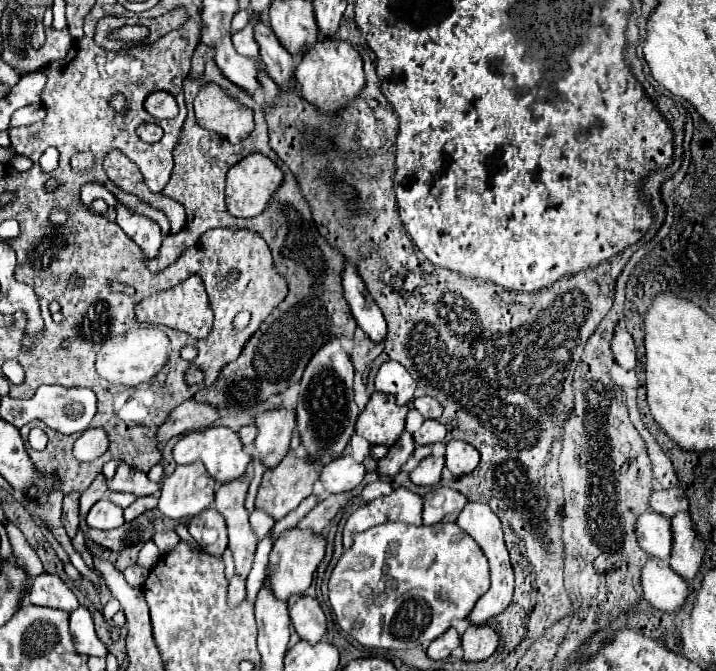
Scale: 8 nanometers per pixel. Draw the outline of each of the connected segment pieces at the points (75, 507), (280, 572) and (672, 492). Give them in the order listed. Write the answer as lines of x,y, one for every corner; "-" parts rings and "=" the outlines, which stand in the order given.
79,492
65,494
63,498
63,526
69,534
69,538
75,536
77,526
79,526
=
301,528
285,530
277,538
277,542
271,550
271,556
269,556
271,588
273,588
275,596
279,596
281,600
289,600
295,594
301,596
311,586
313,574
325,556
325,548
327,548
327,538
313,530
301,530
=
669,488
669,490
655,490
651,494
651,508
661,516
675,516
679,512
689,510
689,502
685,498
683,488

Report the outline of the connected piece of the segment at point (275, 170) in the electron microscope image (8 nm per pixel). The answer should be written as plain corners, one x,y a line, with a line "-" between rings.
251,154
251,156
243,158
226,175
225,200
227,210
233,216
241,216
241,218
259,216
261,204
269,204
273,192
277,190
277,186
281,186
281,182
283,182
283,172
267,156

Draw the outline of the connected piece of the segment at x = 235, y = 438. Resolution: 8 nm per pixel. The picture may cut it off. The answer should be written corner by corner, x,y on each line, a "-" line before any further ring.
211,426
211,428
203,430
203,432
183,434
181,440
175,444
173,456
175,456
175,462
177,464
191,464
191,462
201,460
205,464
207,472
217,482
229,482
229,480
235,480
235,478
243,476
247,464
251,462
249,454
243,450
243,444
239,440
239,434
233,432
231,428
225,428
225,426

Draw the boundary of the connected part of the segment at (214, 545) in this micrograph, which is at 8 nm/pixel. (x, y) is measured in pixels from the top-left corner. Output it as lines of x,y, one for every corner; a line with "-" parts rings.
213,506
191,518
189,534
199,542
199,546
203,546
205,552
211,552
213,556
221,556
229,542
225,518

